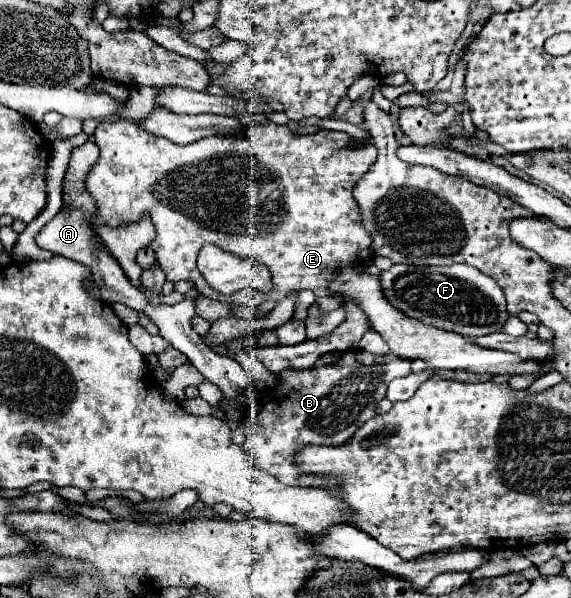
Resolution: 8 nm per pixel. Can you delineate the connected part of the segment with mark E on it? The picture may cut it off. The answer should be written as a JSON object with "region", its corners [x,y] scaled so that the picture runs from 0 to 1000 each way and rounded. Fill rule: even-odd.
{"region":[[[200,202],[172,206],[165,219],[165,239],[175,246],[175,266],[154,293],[154,319],[172,339],[172,370],[193,380],[210,380],[242,370],[252,356],[266,363],[273,380],[273,400],[263,406],[277,426],[277,443],[291,457],[291,467],[308,473],[315,467],[340,470],[350,493],[410,510],[452,513],[462,503],[490,503],[508,490],[543,483],[553,497],[595,497],[599,507],[620,503],[644,530],[655,554],[683,577],[683,587],[704,600],[739,600],[767,617],[820,617],[830,624],[862,627],[918,627],[939,624],[949,607],[911,604],[900,590],[848,584],[830,570],[802,557],[788,557],[732,533],[718,533],[704,520],[683,510],[673,497],[665,467],[641,457],[627,440],[634,416],[651,410],[648,390],[634,376],[630,349],[616,329],[623,303],[658,269],[658,246],[651,239],[623,239],[613,226],[595,219],[560,216],[550,226],[522,226],[501,209],[431,206],[424,229],[361,229],[333,242],[308,242],[291,229],[273,229],[249,219],[238,206]],[[357,406],[371,406],[392,420],[403,420],[427,433],[448,433],[462,440],[476,460],[480,483],[466,493],[459,487],[427,483],[406,493],[389,493],[368,483],[361,467],[343,446],[343,430]]]}

